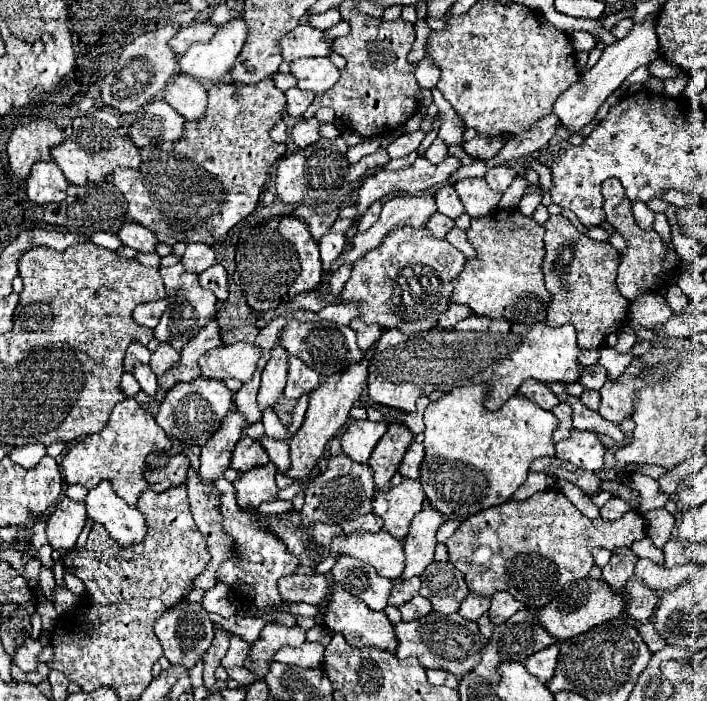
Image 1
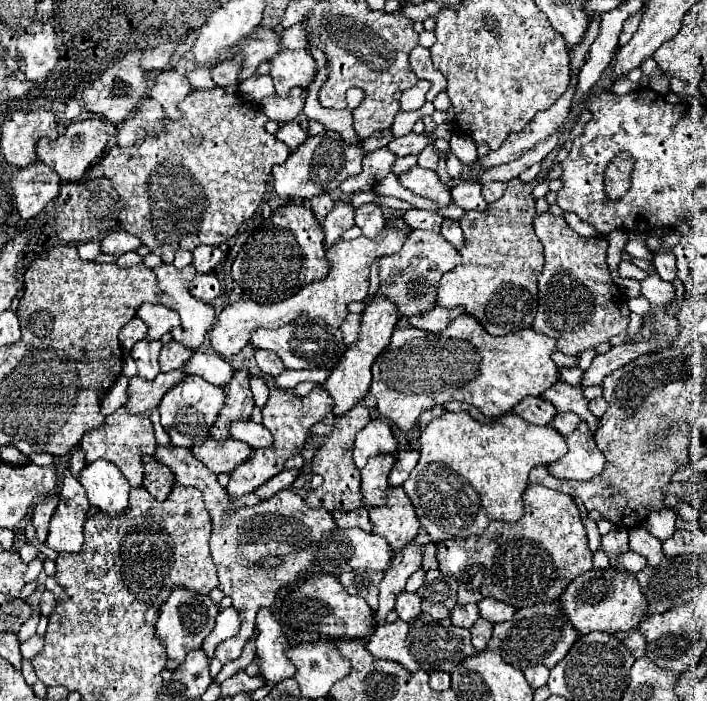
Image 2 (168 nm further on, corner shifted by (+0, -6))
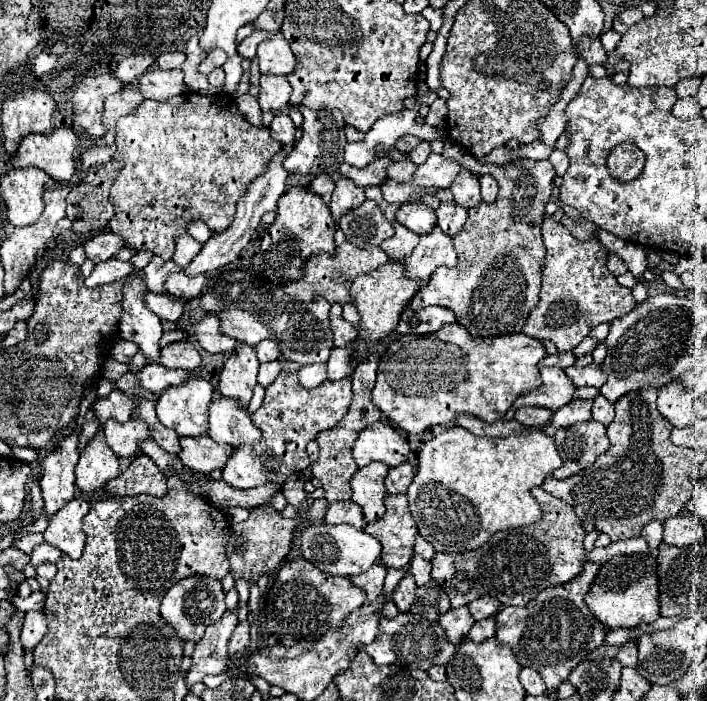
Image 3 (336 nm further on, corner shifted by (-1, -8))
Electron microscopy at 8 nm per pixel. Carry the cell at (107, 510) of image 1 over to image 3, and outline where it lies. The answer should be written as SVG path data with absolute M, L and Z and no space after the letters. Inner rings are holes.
M98 432L80 454L76 464L76 486L86 498L90 498L100 494L106 484L118 476L120 462L108 452L108 448L104 448L104 436Z

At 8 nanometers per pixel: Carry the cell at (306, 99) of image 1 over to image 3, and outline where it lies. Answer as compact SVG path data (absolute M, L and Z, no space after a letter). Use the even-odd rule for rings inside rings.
M262 76L260 78L260 106L264 112L284 112L290 108L292 86L284 76Z

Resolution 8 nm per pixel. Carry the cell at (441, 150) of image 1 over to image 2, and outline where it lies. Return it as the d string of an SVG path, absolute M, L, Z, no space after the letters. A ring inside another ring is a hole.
M431 144L431 146L425 146L423 148L423 152L417 156L417 164L421 166L421 168L437 168L437 150L435 150L435 146Z

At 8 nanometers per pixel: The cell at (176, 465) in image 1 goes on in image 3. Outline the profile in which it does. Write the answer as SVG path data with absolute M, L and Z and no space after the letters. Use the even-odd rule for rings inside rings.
M138 456L132 460L132 468L120 474L120 480L112 480L106 488L108 496L166 496L166 476L148 456Z

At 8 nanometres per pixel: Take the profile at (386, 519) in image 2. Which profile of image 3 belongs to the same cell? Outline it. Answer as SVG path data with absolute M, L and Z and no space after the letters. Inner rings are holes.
M388 494L384 498L386 514L370 522L366 532L380 540L382 562L390 568L404 568L414 554L414 540L418 536L416 522L412 520L406 494Z

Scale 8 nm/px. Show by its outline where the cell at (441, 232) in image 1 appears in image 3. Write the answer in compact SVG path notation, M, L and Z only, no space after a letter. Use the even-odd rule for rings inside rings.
M410 202L396 212L396 220L414 234L428 234L436 226L436 212L422 202Z

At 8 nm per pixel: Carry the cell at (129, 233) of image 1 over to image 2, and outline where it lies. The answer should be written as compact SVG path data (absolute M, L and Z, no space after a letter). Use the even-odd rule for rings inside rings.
M125 230L111 232L111 234L107 234L107 236L101 240L101 252L113 254L113 256L121 256L121 254L125 254L125 252L131 252L131 250L139 248L139 246L141 246L139 238L127 234Z

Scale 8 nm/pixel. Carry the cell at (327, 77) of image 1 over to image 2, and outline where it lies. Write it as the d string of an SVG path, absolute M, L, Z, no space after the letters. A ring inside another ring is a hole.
M279 50L271 60L273 86L277 94L287 94L293 86L307 86L313 82L315 60L309 50Z

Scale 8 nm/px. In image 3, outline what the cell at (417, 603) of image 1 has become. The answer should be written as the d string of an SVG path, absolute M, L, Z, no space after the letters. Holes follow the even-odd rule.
M404 576L400 580L400 584L396 586L392 598L394 598L394 604L400 612L410 612L410 606L414 604L414 592L416 592L416 584L412 580L412 576Z

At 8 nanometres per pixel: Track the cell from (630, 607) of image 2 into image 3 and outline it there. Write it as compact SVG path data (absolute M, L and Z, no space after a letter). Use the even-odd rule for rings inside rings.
M616 556L606 562L596 574L584 602L592 616L608 630L634 628L642 622L650 624L660 616L658 586L656 586L656 558L644 556Z

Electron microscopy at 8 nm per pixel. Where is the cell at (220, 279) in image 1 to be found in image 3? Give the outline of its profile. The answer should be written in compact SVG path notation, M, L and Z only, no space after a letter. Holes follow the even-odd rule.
M184 272L168 276L168 280L166 280L168 292L172 292L178 298L186 298L186 300L202 296L202 292L208 288L208 284L210 282L208 282L206 276L194 276L194 278L190 278Z

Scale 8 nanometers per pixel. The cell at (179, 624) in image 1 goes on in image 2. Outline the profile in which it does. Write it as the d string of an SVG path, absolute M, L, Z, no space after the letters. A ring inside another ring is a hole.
M175 588L169 594L169 598L163 602L163 606L159 608L159 618L157 618L157 634L165 642L169 658L177 660L181 664L189 650L199 648L201 642L213 630L217 612L219 612L219 608L209 596L203 596L203 594L187 590L187 588Z

